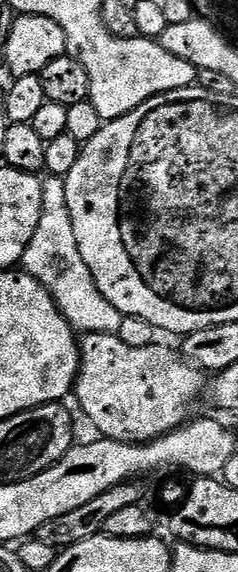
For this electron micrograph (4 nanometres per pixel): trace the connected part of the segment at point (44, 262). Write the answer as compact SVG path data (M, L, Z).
M48 175L43 180L41 214L43 217L37 226L37 234L33 234L33 242L29 242L22 258L22 271L47 288L48 294L55 299L55 305L59 307L59 313L69 321L76 333L118 334L124 315L103 297L101 290L97 290L93 274L89 274L89 266L85 266L85 258L81 258L81 250L77 250L77 238L73 234L73 218L69 218L69 206L65 202L65 186L60 177Z

